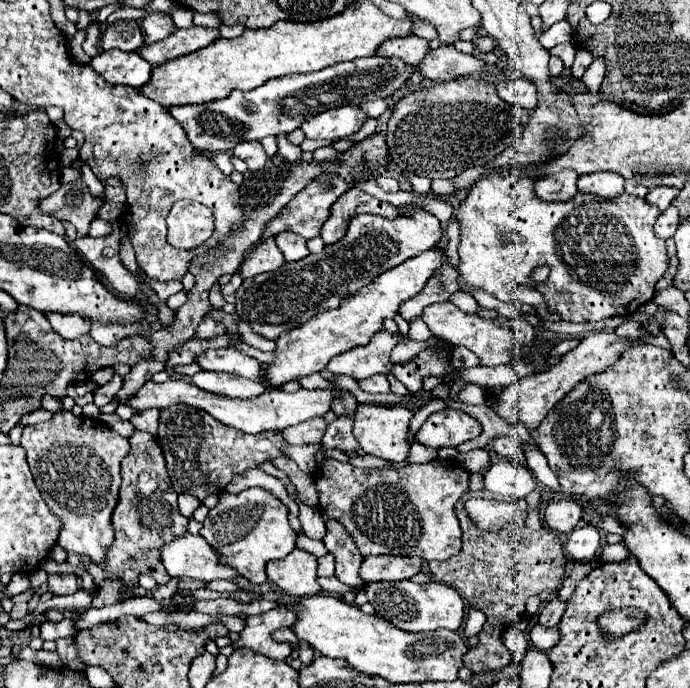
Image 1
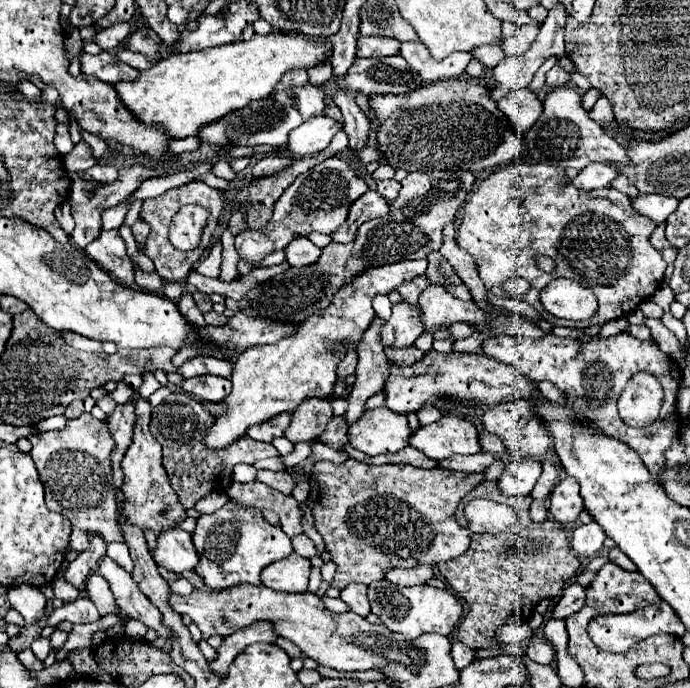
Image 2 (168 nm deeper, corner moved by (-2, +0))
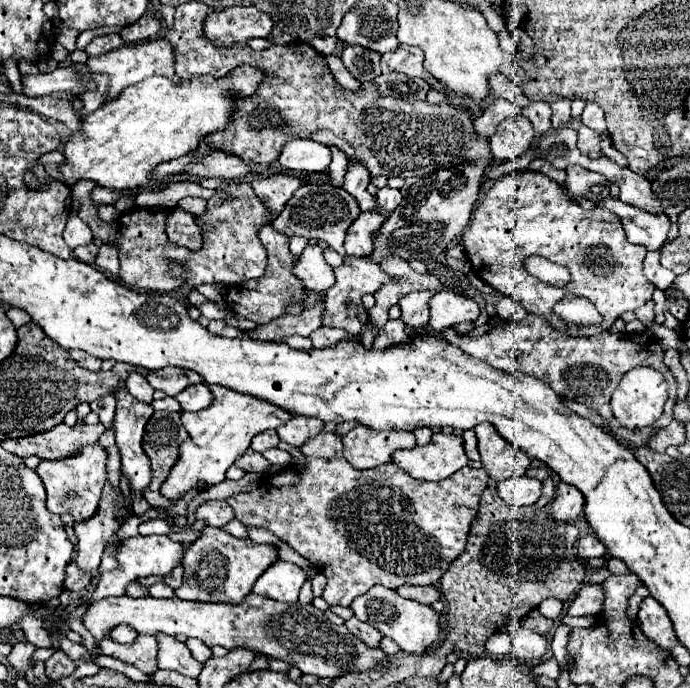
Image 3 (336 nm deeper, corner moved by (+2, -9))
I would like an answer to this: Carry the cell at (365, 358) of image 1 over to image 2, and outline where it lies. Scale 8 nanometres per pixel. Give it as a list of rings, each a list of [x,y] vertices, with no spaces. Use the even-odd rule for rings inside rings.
[[[399,301],[397,305],[393,305],[393,315],[381,331],[381,343],[389,343],[393,347],[413,345],[425,331],[421,315],[423,313],[419,305],[409,305],[407,301]]]

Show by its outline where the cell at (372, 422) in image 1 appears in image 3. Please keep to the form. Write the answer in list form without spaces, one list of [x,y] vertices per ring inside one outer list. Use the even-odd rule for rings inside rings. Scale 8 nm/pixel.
[[[361,424],[343,436],[343,454],[357,470],[389,464],[395,450],[413,446],[415,436],[411,432],[373,432],[371,428],[361,428]]]

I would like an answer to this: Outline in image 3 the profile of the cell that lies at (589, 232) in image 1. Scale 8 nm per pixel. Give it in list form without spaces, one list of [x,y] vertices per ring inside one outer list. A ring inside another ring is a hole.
[[[529,170],[503,176],[487,188],[459,244],[475,274],[497,292],[519,300],[527,312],[547,318],[557,296],[571,292],[589,298],[597,306],[603,316],[601,326],[607,330],[619,314],[637,310],[651,298],[655,288],[643,274],[647,252],[641,244],[629,244],[625,240],[621,220],[617,220],[613,212],[607,208],[583,210],[565,192],[561,184],[541,172]],[[533,254],[569,268],[571,282],[559,288],[529,278],[523,260]]]

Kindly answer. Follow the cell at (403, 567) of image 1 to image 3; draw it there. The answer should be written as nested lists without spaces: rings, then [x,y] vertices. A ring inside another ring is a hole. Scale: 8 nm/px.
[[[405,584],[405,586],[397,588],[397,594],[401,598],[411,598],[411,600],[417,600],[417,602],[423,602],[423,604],[433,604],[439,598],[439,590],[435,586],[411,586],[411,584]]]

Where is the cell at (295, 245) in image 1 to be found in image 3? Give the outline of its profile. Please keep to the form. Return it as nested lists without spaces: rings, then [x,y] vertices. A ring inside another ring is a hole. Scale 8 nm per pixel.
[[[307,246],[293,262],[293,274],[309,290],[327,290],[333,282],[333,268],[325,262],[323,250],[319,246]]]

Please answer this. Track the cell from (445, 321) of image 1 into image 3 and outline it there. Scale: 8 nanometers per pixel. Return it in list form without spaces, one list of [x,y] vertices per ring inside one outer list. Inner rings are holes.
[[[451,290],[437,292],[429,300],[429,328],[443,332],[459,322],[473,322],[479,316],[479,306],[475,300],[459,296]]]

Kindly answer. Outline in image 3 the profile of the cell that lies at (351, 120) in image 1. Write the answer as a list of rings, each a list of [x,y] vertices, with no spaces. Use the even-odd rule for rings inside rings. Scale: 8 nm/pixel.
[[[295,138],[289,140],[279,156],[279,164],[285,170],[299,170],[299,172],[323,172],[331,162],[331,150],[315,140],[309,138]]]

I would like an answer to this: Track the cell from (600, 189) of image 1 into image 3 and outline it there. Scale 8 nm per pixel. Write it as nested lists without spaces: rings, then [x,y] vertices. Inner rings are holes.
[[[567,168],[567,190],[573,194],[573,196],[581,196],[585,198],[587,194],[591,194],[591,188],[593,186],[607,186],[607,180],[605,176],[597,174],[597,172],[591,172],[591,170],[585,170],[585,168]]]

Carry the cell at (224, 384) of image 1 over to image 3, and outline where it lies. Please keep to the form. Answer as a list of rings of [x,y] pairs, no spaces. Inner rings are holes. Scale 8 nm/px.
[[[193,384],[193,386],[187,386],[181,394],[177,394],[175,400],[181,404],[181,410],[197,412],[207,408],[213,402],[213,394],[207,384]]]

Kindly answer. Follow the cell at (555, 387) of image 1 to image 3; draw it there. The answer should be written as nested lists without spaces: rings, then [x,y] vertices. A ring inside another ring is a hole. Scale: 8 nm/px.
[[[477,424],[473,428],[479,440],[481,464],[493,480],[505,480],[511,476],[523,476],[531,464],[531,458],[515,444],[509,444],[493,424]]]

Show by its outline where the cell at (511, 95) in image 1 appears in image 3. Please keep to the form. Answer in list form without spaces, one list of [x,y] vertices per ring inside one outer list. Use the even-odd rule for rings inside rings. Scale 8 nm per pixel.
[[[523,114],[507,118],[497,126],[495,136],[489,140],[491,154],[497,162],[513,160],[527,152],[533,138],[535,138],[533,124]]]

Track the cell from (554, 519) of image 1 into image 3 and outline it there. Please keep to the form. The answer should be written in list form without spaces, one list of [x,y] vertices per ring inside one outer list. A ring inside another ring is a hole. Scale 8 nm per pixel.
[[[559,482],[555,488],[555,498],[549,504],[553,520],[559,524],[573,524],[583,512],[583,502],[583,494],[577,488]]]

